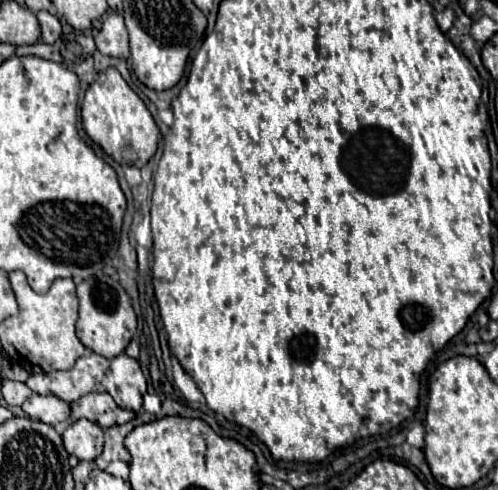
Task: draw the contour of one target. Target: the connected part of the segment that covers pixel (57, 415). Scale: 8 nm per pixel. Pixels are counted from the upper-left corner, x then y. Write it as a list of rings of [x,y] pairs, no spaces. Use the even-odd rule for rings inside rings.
[[[33,395],[21,405],[23,413],[31,419],[43,423],[65,423],[69,419],[69,403],[61,401],[55,395]]]

